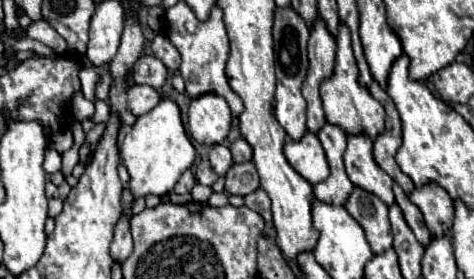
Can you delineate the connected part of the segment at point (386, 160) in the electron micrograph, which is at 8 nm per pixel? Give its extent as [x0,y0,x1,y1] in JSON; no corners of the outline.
[369,81,415,193]

